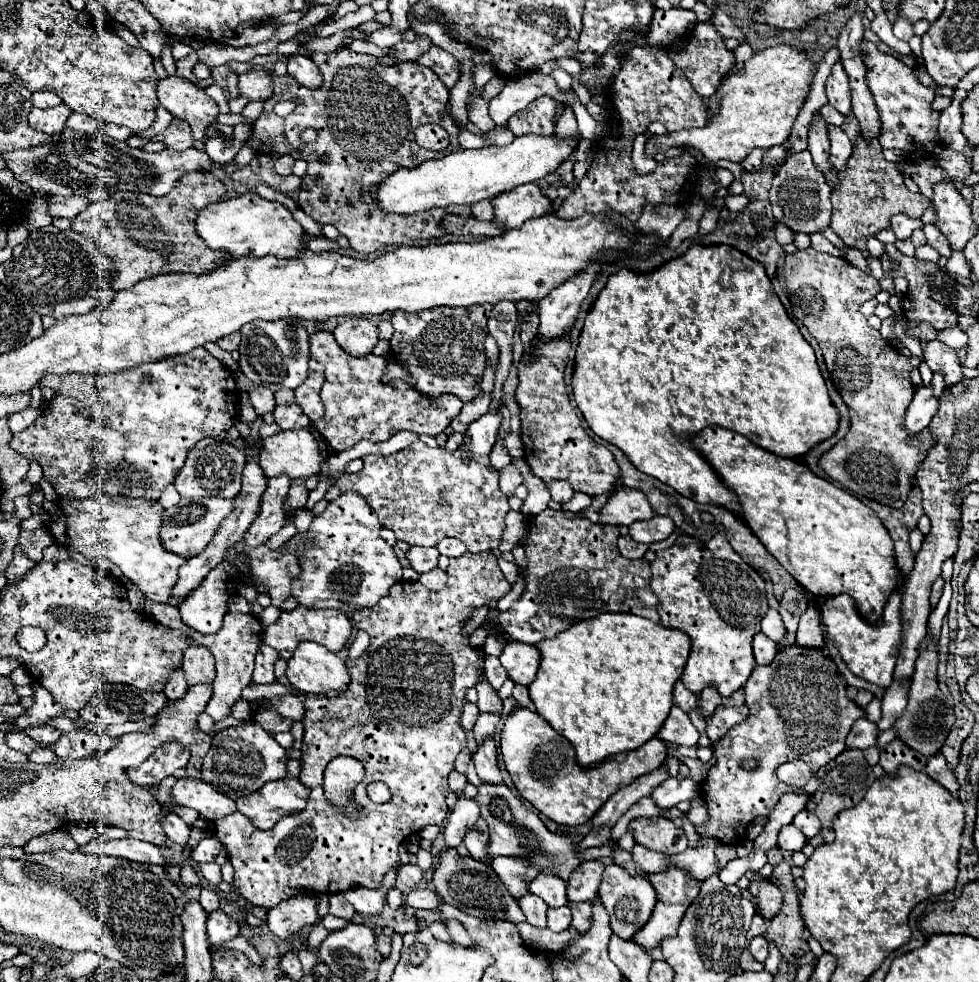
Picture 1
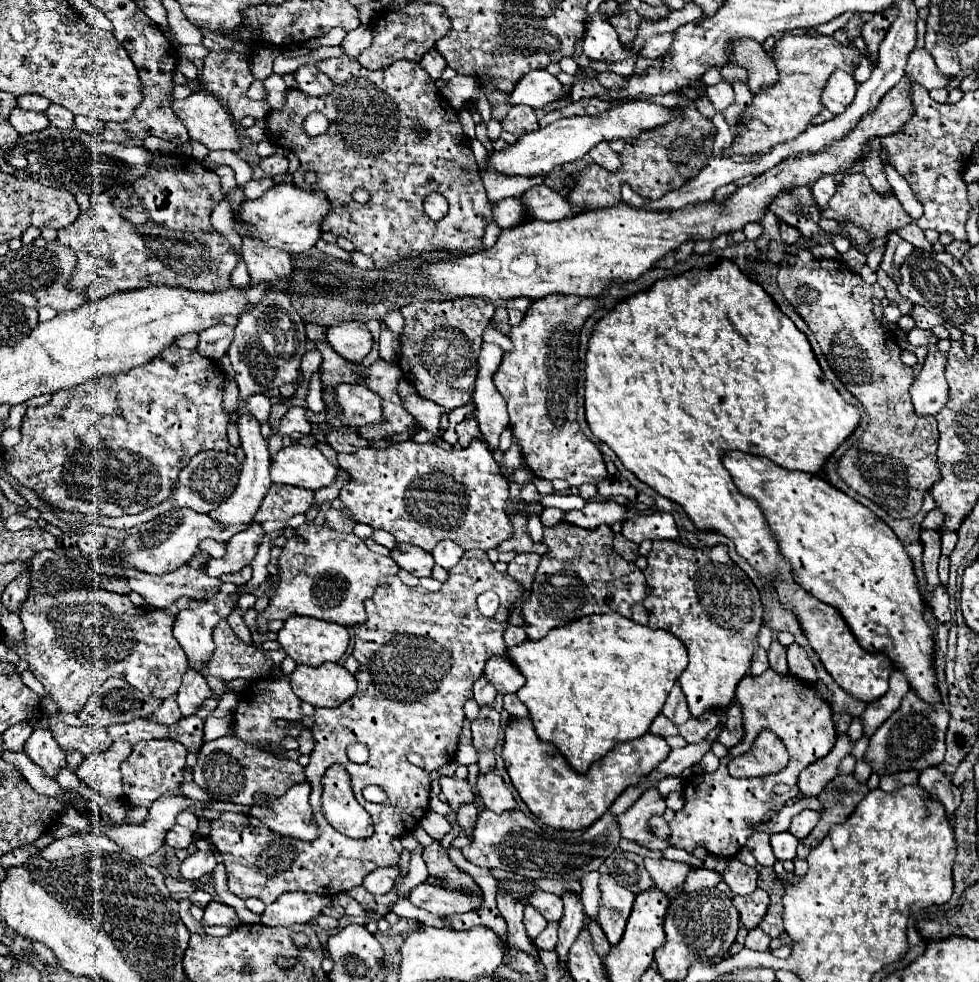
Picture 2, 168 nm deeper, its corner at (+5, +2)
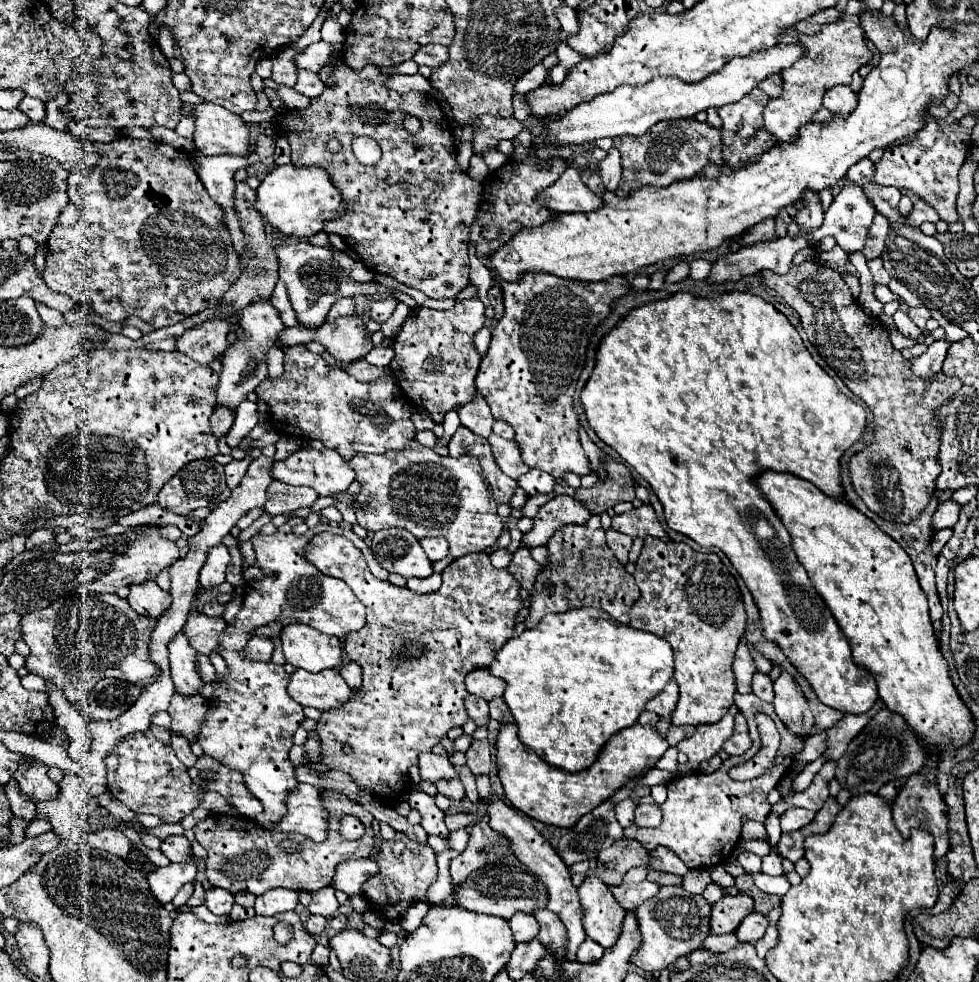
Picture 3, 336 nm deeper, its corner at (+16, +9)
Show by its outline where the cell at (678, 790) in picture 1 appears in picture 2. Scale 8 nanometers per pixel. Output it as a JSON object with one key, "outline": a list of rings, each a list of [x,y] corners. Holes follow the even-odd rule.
{"outline":[[[657,788],[643,792],[641,798],[627,812],[623,812],[619,816],[621,836],[647,850],[665,850],[667,842],[655,838],[655,834],[651,834],[651,830],[649,830],[649,818],[653,814],[665,812],[665,808],[667,808],[665,800],[659,796]]]}

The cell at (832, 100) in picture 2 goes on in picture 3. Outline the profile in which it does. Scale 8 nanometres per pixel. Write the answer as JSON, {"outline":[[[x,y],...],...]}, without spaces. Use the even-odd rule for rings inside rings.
{"outline":[[[836,85],[832,89],[828,89],[824,93],[824,101],[822,105],[832,111],[832,113],[840,113],[840,115],[848,115],[850,111],[854,111],[856,107],[856,95],[850,87],[846,85]]]}

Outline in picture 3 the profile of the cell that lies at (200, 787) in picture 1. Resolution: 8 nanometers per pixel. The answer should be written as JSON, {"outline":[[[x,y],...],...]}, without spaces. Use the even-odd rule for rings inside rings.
{"outline":[[[102,829],[98,833],[90,833],[86,841],[102,851],[108,851],[118,857],[126,857],[130,851],[130,839],[120,829]]]}

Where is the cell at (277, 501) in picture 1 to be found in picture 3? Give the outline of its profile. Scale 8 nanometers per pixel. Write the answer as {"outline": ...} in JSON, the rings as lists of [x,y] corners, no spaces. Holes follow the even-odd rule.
{"outline":[[[222,543],[212,547],[204,567],[200,569],[200,587],[212,587],[224,583],[224,573],[228,565],[230,565],[230,549]]]}

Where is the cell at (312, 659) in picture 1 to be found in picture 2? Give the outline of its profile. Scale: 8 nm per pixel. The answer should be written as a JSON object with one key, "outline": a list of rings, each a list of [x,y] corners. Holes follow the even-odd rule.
{"outline":[[[325,664],[319,668],[297,666],[289,676],[293,692],[315,708],[335,708],[355,696],[357,680],[341,664]]]}

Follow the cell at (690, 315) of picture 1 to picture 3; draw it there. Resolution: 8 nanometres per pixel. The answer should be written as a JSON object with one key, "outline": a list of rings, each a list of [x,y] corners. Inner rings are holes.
{"outline":[[[678,291],[668,299],[660,299],[660,301],[652,301],[652,303],[644,303],[640,307],[634,307],[616,323],[614,329],[610,329],[610,333],[606,333],[602,337],[602,341],[600,341],[600,345],[596,349],[594,369],[590,373],[590,379],[586,381],[586,385],[582,389],[580,403],[584,407],[584,413],[586,413],[586,419],[588,419],[590,427],[596,431],[596,435],[608,447],[612,447],[628,465],[632,465],[638,471],[638,475],[642,475],[650,483],[656,497],[664,505],[664,515],[666,515],[666,521],[668,521],[670,529],[688,535],[690,539],[694,539],[702,547],[718,547],[718,549],[722,549],[726,553],[730,563],[736,567],[736,571],[742,575],[744,583],[752,591],[752,597],[754,597],[754,601],[756,601],[756,605],[760,609],[764,635],[770,641],[776,641],[780,645],[780,649],[786,653],[786,657],[810,681],[810,685],[816,691],[818,699],[824,705],[836,707],[842,713],[856,713],[858,715],[858,713],[868,711],[874,705],[874,701],[878,699],[878,687],[876,687],[874,675],[870,671],[866,671],[864,667],[854,663],[850,645],[848,645],[844,633],[840,631],[834,615],[824,605],[820,595],[814,591],[804,567],[796,559],[796,555],[792,551],[792,545],[790,545],[788,531],[784,529],[778,515],[774,513],[770,503],[764,499],[764,495],[752,485],[754,475],[758,475],[758,473],[762,473],[766,469],[774,469],[774,471],[788,471],[792,475],[798,475],[798,477],[814,483],[820,491],[824,491],[830,497],[842,497],[838,459],[842,457],[842,453],[854,441],[860,439],[860,435],[864,431],[864,425],[866,425],[866,409],[862,405],[854,403],[852,399],[848,399],[836,387],[834,379],[812,359],[812,355],[808,353],[808,349],[802,343],[802,337],[798,335],[794,325],[788,321],[788,317],[782,315],[780,311],[776,311],[762,297],[752,295],[752,293],[740,293],[740,291],[730,291],[730,293],[722,293],[722,295],[719,293],[718,296],[714,297],[696,297],[696,295],[690,295],[686,291]],[[768,533],[770,535],[774,533],[774,537],[766,539]]]}

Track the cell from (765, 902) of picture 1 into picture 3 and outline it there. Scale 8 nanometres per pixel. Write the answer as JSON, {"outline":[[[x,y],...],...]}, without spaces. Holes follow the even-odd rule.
{"outline":[[[746,893],[724,895],[712,907],[712,933],[716,935],[734,933],[736,927],[742,923],[742,919],[752,911],[754,911],[754,903],[752,897],[748,899]]]}

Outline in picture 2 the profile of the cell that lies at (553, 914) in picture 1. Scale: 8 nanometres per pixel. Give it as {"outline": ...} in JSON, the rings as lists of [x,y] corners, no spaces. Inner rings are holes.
{"outline":[[[547,924],[547,928],[535,938],[535,946],[539,950],[555,950],[557,944],[557,924]]]}

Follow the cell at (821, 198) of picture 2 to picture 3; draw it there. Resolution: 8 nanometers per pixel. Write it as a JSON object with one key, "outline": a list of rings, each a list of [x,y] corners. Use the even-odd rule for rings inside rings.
{"outline":[[[810,189],[804,191],[804,195],[800,197],[800,201],[796,205],[800,205],[800,209],[796,213],[796,221],[802,231],[820,227],[820,223],[824,221],[824,209],[822,209],[820,195],[816,191],[810,191]]]}

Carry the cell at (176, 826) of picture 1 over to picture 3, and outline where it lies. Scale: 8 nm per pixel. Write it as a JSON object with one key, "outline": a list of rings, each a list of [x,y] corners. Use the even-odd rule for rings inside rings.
{"outline":[[[170,835],[162,841],[160,845],[160,851],[170,859],[170,861],[184,861],[184,859],[190,859],[192,855],[188,853],[190,851],[190,843],[184,835]]]}

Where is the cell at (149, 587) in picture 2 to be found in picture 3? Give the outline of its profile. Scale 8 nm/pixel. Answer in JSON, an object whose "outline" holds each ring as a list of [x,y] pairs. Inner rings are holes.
{"outline":[[[144,581],[144,583],[138,583],[138,585],[130,587],[128,603],[140,615],[158,619],[160,613],[164,613],[170,607],[172,597],[170,597],[168,591],[158,587],[156,581]]]}

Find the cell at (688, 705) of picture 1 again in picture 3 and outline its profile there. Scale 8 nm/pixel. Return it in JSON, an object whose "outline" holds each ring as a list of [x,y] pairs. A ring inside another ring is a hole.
{"outline":[[[670,679],[666,689],[646,703],[646,709],[660,715],[662,719],[668,719],[676,707],[676,703],[678,703],[678,687],[676,687],[676,681]]]}

